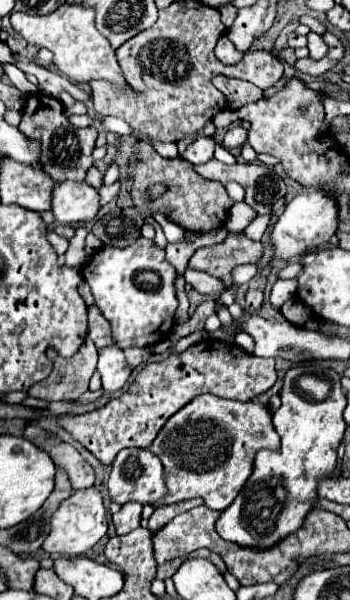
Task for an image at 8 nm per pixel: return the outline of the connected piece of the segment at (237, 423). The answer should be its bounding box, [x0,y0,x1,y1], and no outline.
[150,395,280,511]

